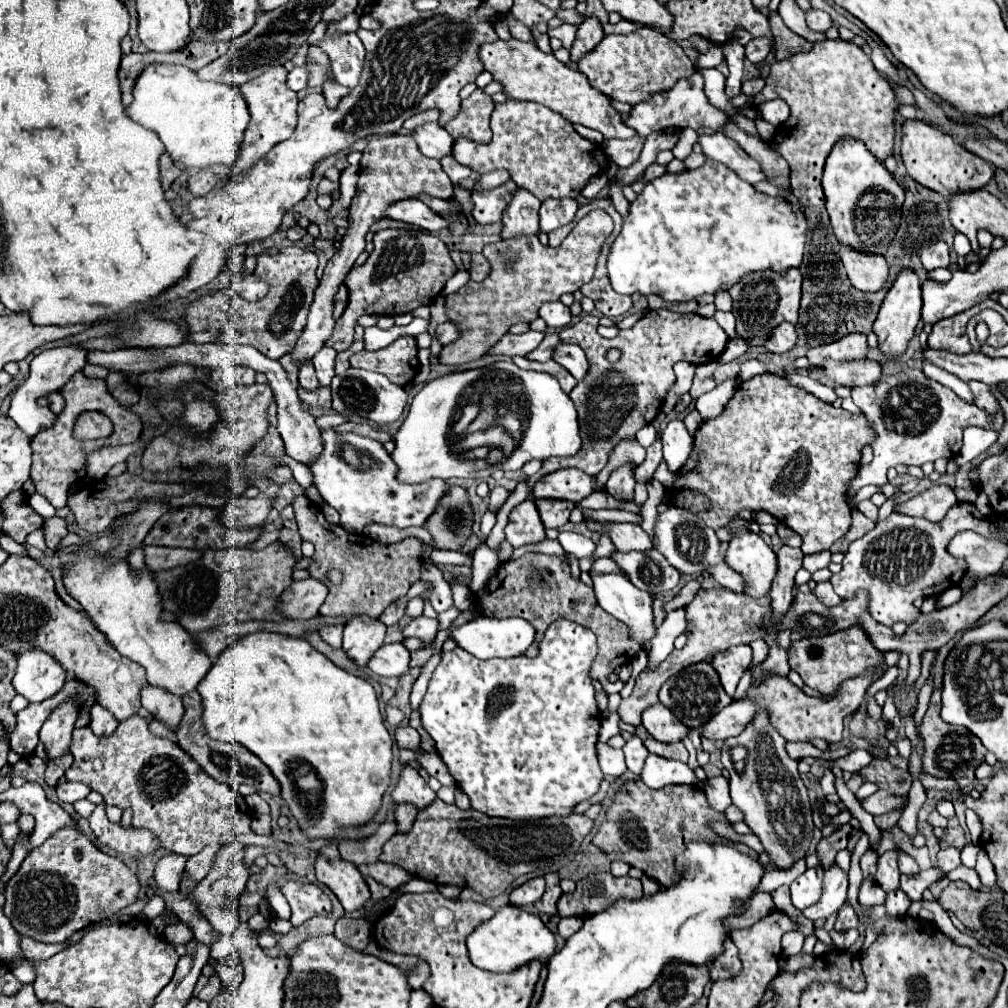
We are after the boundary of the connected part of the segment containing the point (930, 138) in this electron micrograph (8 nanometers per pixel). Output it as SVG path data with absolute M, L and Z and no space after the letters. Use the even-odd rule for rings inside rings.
M906 120L902 124L902 160L908 170L908 174L922 186L936 190L942 196L954 194L954 192L966 192L984 188L990 178L994 176L994 166L986 162L984 158L968 152L964 146L954 142L952 136L940 132L932 124L924 120Z

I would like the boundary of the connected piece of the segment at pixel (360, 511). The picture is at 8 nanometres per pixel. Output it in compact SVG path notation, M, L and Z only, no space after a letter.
M334 428L322 430L324 452L310 464L314 474L314 486L322 498L338 510L340 526L346 532L362 534L368 524L386 524L396 528L422 526L426 518L436 510L440 498L446 494L448 484L432 478L422 484L402 484L396 480L398 466L376 440L356 436L352 432L338 434Z

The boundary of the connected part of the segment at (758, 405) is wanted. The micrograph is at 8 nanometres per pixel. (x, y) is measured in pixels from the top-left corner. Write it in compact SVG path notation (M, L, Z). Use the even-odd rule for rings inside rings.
M764 374L764 376L754 376L752 380L746 380L742 384L738 384L734 396L730 398L730 402L724 406L722 414L716 416L716 418L710 418L710 420L704 420L700 424L700 428L696 430L696 436L694 436L694 448L686 460L686 464L676 472L676 478L674 478L674 486L672 486L672 492L674 496L680 494L680 492L694 492L694 494L704 494L708 500L710 500L710 508L708 510L702 510L702 512L696 512L696 516L700 516L712 530L718 530L722 528L730 518L734 518L738 512L742 510L750 510L750 512L760 512L760 510L766 510L770 512L774 518L778 518L782 524L790 524L792 530L796 530L800 536L802 536L802 552L804 554L814 554L814 552L822 552L822 550L828 550L840 536L844 536L850 528L850 506L846 502L846 496L844 496L844 486L846 482L858 472L858 464L860 464L860 450L864 444L870 444L874 440L874 432L870 430L870 426L866 424L866 416L864 414L850 414L846 412L844 408L834 408L832 404L826 404L822 402L820 398L812 396L810 392L802 390L802 388L796 388L792 384L788 384L786 378L780 378L780 376L772 376L772 374Z

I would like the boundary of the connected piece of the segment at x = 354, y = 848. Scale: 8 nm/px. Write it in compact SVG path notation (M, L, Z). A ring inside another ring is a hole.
M392 802L386 820L380 822L378 830L372 836L364 838L364 840L340 840L340 844L338 844L340 856L344 860L348 860L348 862L354 862L356 866L376 862L380 852L382 852L382 846L390 840L390 836L398 828L398 824L394 820L394 810L396 810L396 804Z

